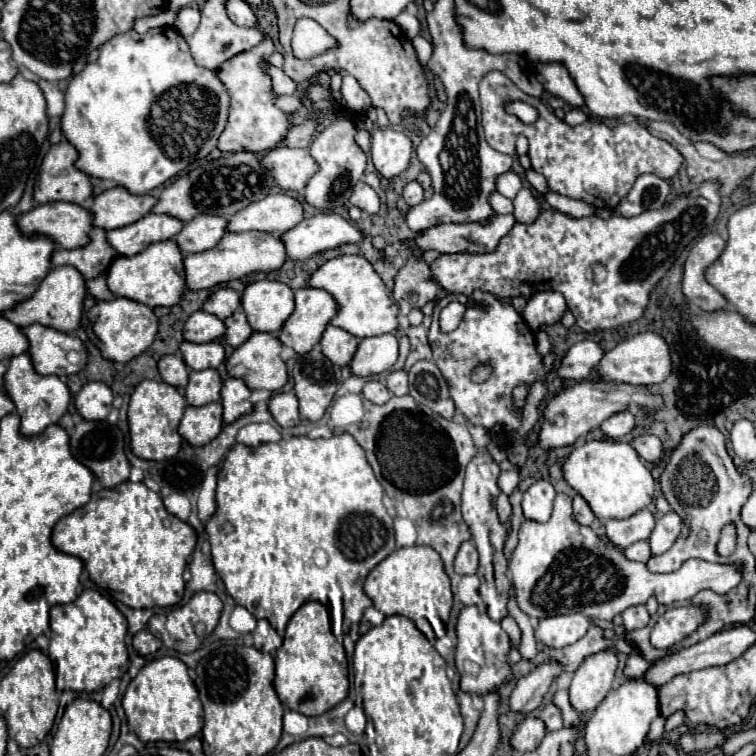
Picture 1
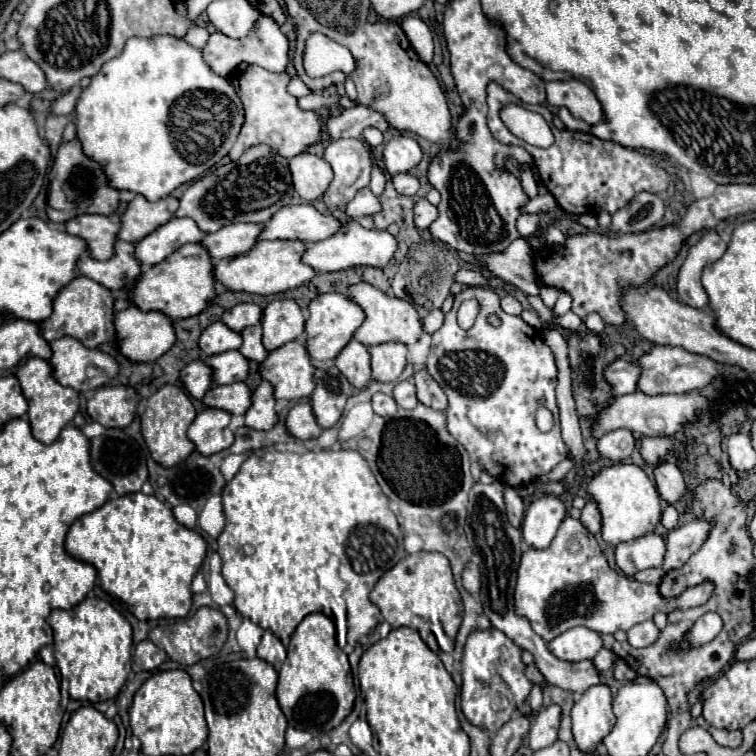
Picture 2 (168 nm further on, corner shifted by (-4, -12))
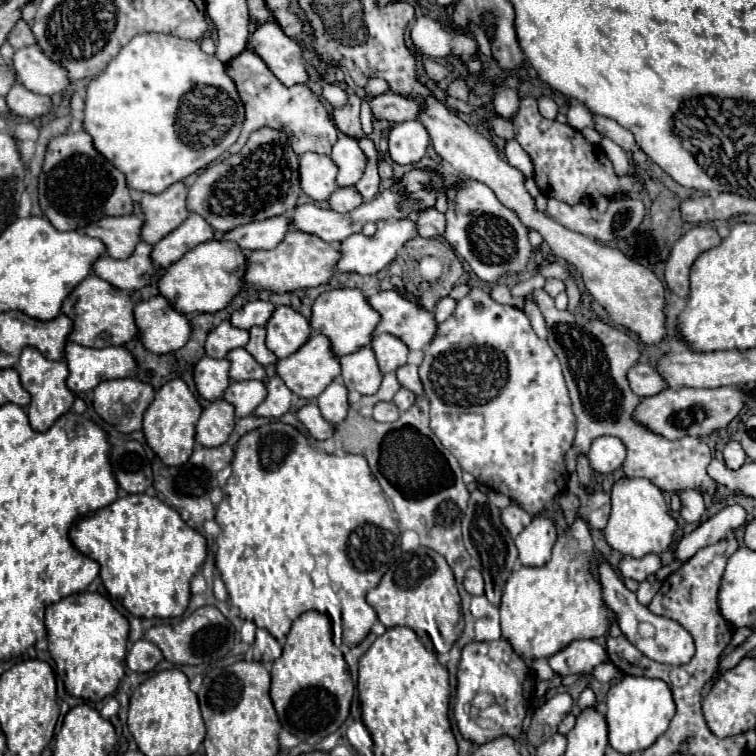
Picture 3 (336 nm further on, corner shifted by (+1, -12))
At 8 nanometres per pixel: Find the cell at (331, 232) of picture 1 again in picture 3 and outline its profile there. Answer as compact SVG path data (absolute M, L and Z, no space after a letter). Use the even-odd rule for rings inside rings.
M390 220L382 228L376 230L374 236L354 234L348 236L342 242L342 260L338 262L338 272L356 272L356 274L378 274L382 268L386 268L398 254L398 250L412 238L418 236L416 222L412 220Z

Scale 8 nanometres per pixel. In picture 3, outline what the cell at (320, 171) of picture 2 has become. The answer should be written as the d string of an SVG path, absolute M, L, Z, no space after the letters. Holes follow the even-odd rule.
M306 152L300 156L300 186L312 200L328 200L336 186L338 166L330 156Z

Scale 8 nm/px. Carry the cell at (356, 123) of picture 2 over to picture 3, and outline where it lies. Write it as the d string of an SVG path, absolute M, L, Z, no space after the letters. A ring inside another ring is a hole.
M380 94L370 100L370 106L376 120L388 120L396 124L406 120L418 120L420 114L420 104L400 94Z

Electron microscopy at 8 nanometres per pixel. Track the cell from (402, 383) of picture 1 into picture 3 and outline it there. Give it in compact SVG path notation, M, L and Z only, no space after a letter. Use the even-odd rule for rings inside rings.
M400 388L398 392L396 392L396 396L394 396L394 404L398 406L398 410L400 412L404 412L404 410L408 410L412 404L414 404L414 392L410 392L410 390L406 390L406 388Z

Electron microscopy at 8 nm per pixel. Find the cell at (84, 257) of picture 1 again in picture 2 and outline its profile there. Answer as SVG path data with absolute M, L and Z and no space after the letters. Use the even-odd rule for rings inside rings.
M117 240L113 258L99 262L83 254L77 262L77 272L99 282L109 290L119 290L119 288L131 288L137 282L141 266L133 258L133 244Z

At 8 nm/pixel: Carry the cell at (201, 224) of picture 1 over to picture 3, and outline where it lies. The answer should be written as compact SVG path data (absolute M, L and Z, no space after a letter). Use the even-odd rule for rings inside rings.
M274 216L258 224L244 224L242 228L234 228L234 232L226 232L224 240L236 242L242 250L270 250L284 240L290 228L292 222L288 216Z

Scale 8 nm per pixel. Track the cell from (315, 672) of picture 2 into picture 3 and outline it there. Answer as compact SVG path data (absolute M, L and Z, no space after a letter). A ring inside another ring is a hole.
M304 612L292 624L280 660L272 664L270 698L282 728L298 736L298 740L316 746L344 724L352 696L354 682L342 652L332 642L330 618L320 612Z

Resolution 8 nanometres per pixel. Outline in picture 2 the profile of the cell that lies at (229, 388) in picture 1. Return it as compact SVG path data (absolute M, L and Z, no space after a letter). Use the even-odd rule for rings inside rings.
M261 382L251 394L251 406L245 412L245 426L253 430L269 430L277 422L277 414L273 410L275 398L273 388L267 382Z

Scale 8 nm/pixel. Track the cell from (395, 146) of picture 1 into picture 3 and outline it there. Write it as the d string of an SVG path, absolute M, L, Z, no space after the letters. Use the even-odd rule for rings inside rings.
M418 120L396 124L388 136L390 158L398 164L416 164L430 144L426 128Z

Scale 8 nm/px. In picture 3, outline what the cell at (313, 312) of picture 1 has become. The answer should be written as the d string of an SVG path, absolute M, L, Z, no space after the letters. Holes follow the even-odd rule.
M340 288L320 294L312 306L312 318L310 318L312 330L330 338L330 342L334 344L334 354L338 358L354 354L360 348L368 346L372 342L372 334L378 322L380 314L368 304L364 292L358 288Z

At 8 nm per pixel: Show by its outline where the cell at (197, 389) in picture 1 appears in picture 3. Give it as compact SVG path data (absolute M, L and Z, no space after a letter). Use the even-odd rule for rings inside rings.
M242 380L242 382L232 382L230 388L224 392L224 398L234 404L236 408L236 418L250 416L258 404L264 402L266 398L266 384L260 380Z

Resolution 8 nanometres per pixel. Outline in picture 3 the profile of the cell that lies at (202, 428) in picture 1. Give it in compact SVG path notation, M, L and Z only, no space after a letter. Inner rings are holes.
M216 400L208 408L204 408L198 424L196 424L196 442L202 446L220 446L228 440L234 430L236 416L234 406L226 400Z

